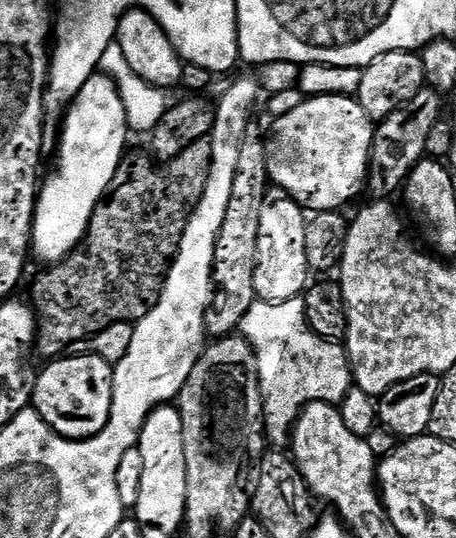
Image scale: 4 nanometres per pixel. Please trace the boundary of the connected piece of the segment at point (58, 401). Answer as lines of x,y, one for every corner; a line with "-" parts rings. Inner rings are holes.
74,354
55,358
45,364
43,371
37,372
32,407
57,435
65,439
90,439
108,425
112,413
114,369
98,355

